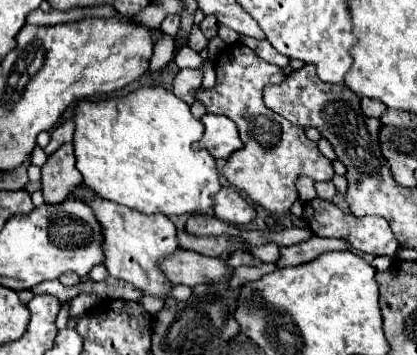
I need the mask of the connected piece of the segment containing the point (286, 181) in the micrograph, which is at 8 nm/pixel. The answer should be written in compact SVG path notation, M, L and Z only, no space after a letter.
M236 43L228 45L216 61L216 87L200 89L196 95L206 105L208 113L226 115L236 123L244 147L228 157L228 163L222 171L234 187L246 191L250 201L260 205L272 217L290 213L290 207L294 201L298 201L298 177L306 175L314 181L330 181L334 175L332 161L318 151L314 141L306 139L304 129L266 107L262 89L266 85L282 83L284 79L286 73L280 67L266 63L256 53L252 53L252 49Z

